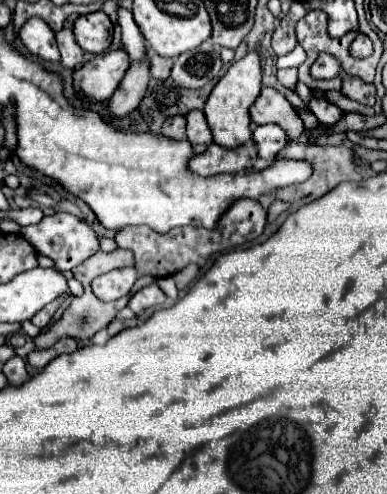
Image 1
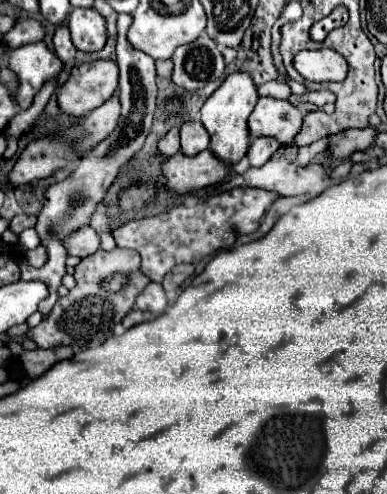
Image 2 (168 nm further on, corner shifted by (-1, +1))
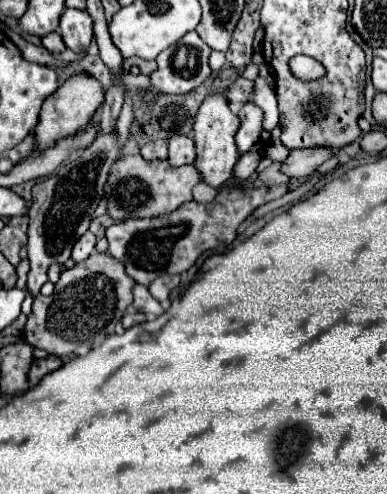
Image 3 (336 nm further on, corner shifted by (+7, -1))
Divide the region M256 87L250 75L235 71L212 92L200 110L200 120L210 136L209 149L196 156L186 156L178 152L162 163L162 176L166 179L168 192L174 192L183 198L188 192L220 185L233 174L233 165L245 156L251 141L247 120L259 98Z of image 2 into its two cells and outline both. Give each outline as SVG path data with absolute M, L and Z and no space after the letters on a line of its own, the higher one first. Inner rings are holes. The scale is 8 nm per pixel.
M235 71L225 78L217 90L212 92L200 110L200 120L210 136L209 150L216 158L230 165L235 165L247 153L251 141L247 120L259 98L256 87L250 75Z
M209 149L196 156L178 152L162 163L161 168L168 192L182 198L188 192L220 185L233 174L233 165L219 160Z

